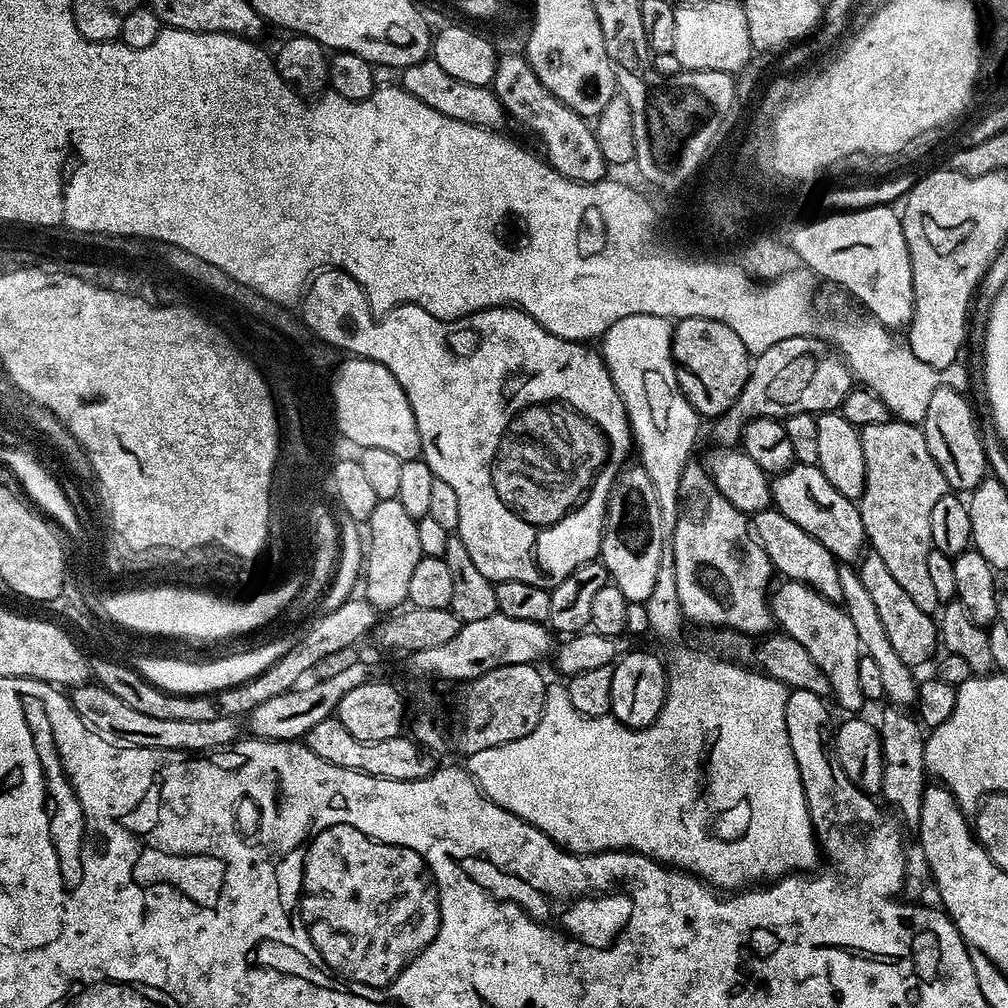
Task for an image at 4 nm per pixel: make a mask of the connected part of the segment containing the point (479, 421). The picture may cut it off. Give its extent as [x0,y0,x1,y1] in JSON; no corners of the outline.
[360,304,634,590]

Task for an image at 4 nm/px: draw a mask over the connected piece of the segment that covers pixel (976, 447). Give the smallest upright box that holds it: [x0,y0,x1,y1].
[922,386,990,494]

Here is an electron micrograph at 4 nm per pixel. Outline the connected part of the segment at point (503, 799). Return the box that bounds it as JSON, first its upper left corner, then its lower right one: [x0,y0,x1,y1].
[468,648,818,890]

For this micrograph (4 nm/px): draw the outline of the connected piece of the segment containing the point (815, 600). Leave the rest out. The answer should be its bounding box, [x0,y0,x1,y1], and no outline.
[770,580,866,714]

